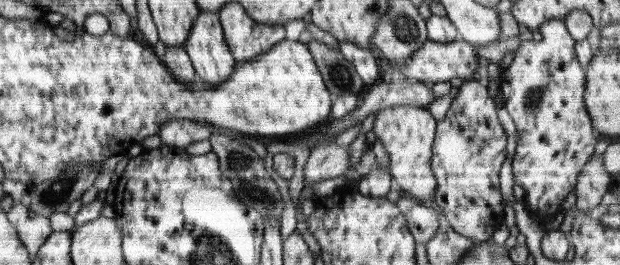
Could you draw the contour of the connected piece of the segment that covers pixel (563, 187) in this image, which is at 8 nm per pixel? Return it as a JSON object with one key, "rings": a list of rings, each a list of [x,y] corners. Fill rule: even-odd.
{"rings":[[[561,19],[541,23],[538,29],[542,40],[521,41],[519,48],[514,51],[515,58],[510,66],[499,74],[505,108],[515,121],[519,135],[516,154],[512,158],[514,181],[524,188],[523,203],[536,216],[562,211],[565,197],[574,189],[577,175],[594,154],[598,143],[585,108],[586,74],[575,54],[576,41],[569,35],[566,24]]]}

